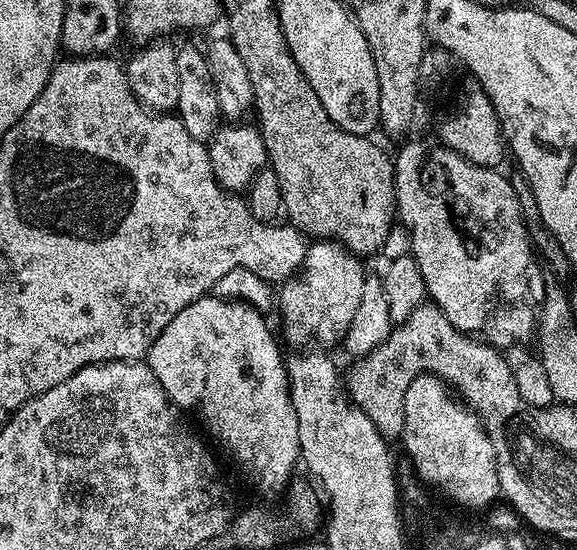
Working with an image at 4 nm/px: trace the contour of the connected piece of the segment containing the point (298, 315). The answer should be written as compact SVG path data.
M315 239L308 244L303 268L294 277L282 282L277 293L277 309L291 337L312 337L323 345L338 346L346 337L367 282L358 256L337 241Z

